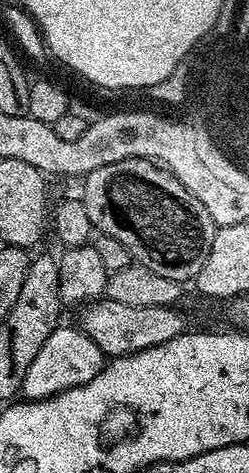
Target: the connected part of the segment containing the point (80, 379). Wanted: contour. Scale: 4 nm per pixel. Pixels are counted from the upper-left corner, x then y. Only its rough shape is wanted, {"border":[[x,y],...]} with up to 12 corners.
{"border":[[59,324],[39,348],[26,399],[95,380],[107,355],[76,325]]}

